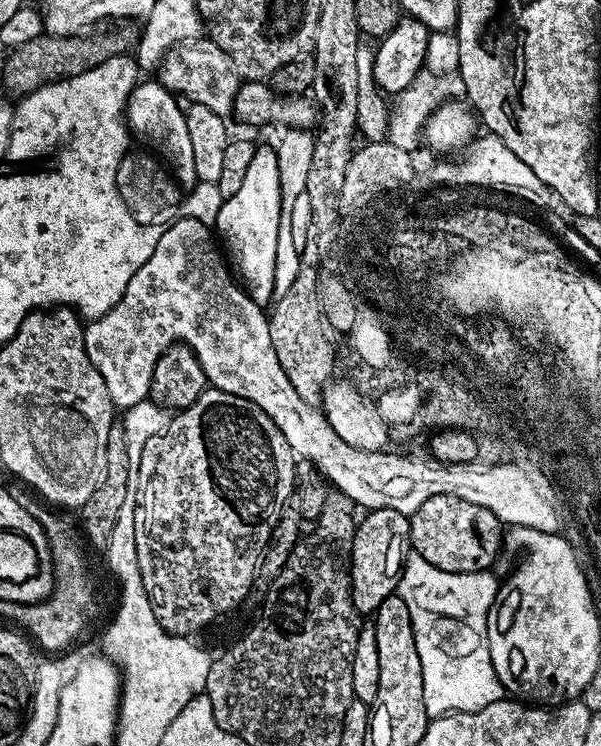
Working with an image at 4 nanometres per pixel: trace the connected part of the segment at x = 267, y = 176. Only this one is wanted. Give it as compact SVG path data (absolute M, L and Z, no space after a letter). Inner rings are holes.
M260 146L256 149L250 167L246 169L246 179L242 181L238 194L227 197L222 210L218 210L214 228L226 252L226 247L228 247L227 255L230 257L231 267L235 269L238 276L238 271L240 271L239 279L247 285L248 296L255 304L261 306L267 305L274 296L279 216L280 192L276 149L272 146L269 148ZM230 255L232 255L232 260Z

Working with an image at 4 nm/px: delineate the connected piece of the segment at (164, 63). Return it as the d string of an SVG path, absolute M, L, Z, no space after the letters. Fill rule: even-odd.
M207 38L189 40L169 49L158 67L158 80L177 97L206 106L206 110L214 110L214 114L225 118L232 116L234 94L238 94L242 83L227 54Z

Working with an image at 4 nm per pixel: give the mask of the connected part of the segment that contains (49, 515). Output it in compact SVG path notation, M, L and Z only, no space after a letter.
M36 502L29 503L28 509L44 528L51 546L53 591L48 600L40 604L14 605L10 618L26 626L34 625L37 629L36 636L44 647L60 648L83 628L96 604L96 598L94 588L86 574L82 552L76 546L76 538L69 522L56 516L53 509L42 506Z

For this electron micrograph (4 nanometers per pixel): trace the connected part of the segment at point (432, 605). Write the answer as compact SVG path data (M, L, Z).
M412 554L404 561L398 581L398 594L410 606L410 618L414 626L414 638L418 646L418 658L422 662L422 694L426 702L426 714L430 718L447 716L450 712L477 712L494 702L505 699L494 662L490 662L488 645L488 611L496 601L501 581L492 577L491 571L447 572L438 570L426 562L426 558Z

